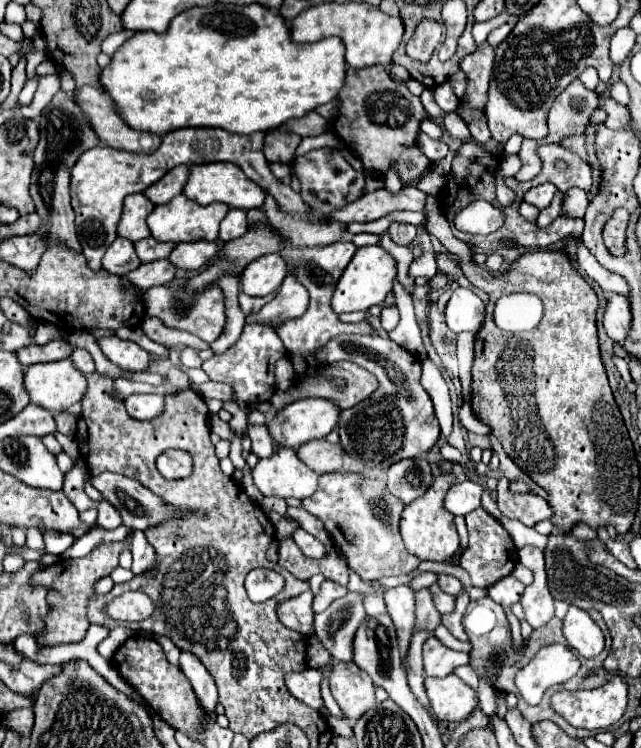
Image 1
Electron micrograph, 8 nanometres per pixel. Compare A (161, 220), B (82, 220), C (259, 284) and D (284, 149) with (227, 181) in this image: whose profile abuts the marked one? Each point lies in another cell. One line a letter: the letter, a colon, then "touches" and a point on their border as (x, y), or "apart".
A: touches (208, 203)
B: touches (240, 170)
C: apart
D: apart

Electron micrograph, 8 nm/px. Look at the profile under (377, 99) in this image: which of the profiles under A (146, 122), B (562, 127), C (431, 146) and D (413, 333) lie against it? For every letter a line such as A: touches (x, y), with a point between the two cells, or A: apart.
A: touches (344, 83)
B: apart
C: touches (421, 149)
D: apart

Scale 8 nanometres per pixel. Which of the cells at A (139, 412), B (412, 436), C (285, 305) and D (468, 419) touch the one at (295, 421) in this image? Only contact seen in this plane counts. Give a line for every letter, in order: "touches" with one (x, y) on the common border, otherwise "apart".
A: apart
B: touches (339, 418)
C: apart
D: apart

